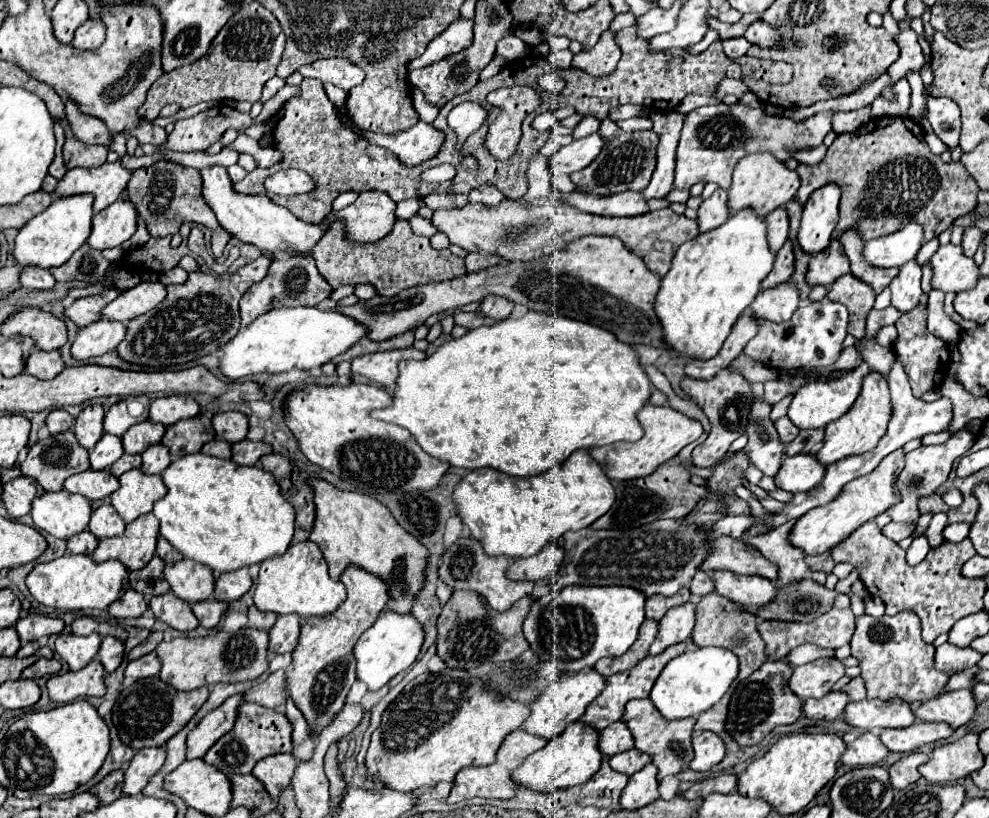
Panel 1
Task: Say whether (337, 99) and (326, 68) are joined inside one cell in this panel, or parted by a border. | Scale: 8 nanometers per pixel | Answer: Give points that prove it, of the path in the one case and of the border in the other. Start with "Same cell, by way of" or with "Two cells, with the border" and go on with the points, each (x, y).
Two cells, with the border (323, 82), (328, 82), (329, 84), (335, 85), (336, 87), (340, 87), (340, 89), (343, 89), (347, 92)

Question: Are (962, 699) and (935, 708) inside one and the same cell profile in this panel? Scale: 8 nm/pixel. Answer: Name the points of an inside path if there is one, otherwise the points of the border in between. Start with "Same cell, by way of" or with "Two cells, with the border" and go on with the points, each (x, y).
Same cell, by way of (949, 707)

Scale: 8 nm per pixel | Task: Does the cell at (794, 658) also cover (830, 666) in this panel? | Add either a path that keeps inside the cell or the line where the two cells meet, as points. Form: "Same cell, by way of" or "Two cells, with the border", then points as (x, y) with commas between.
Two cells, with the border (793, 668), (800, 667), (800, 665), (806, 665), (806, 663), (812, 663), (812, 661), (822, 659), (822, 657), (835, 656)

